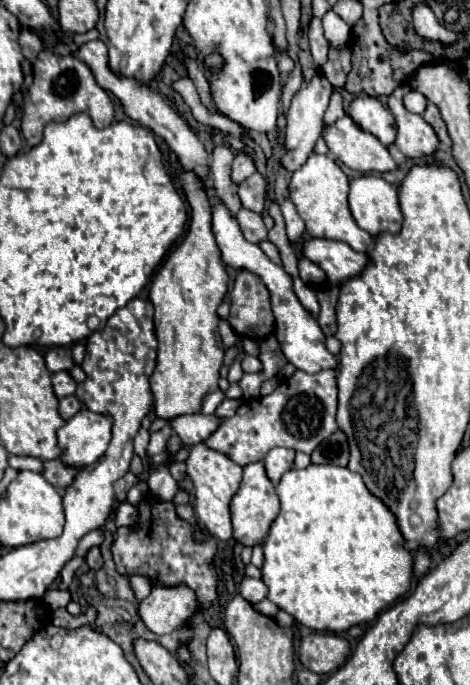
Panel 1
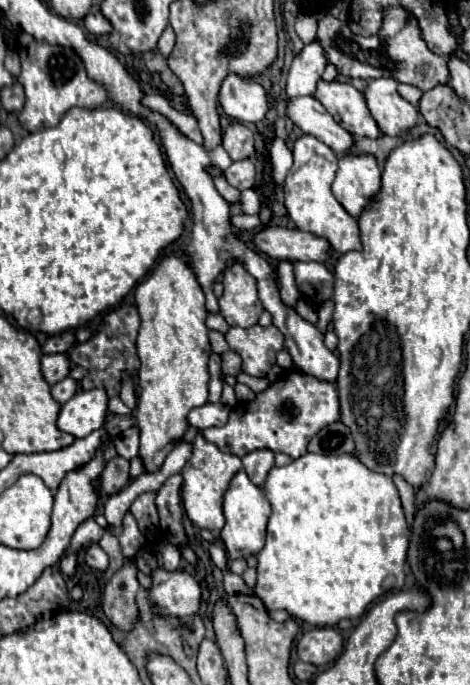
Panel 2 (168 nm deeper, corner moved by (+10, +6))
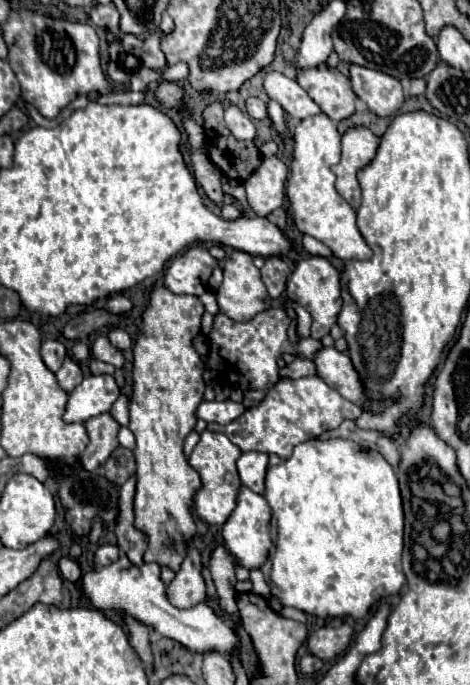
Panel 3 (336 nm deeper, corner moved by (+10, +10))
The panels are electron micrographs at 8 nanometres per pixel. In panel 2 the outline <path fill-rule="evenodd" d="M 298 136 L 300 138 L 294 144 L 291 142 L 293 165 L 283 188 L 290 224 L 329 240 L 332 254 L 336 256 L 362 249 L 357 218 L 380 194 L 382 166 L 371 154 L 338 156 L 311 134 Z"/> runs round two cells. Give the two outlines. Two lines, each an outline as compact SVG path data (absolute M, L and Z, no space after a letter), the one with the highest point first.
M311 134L298 136L300 138L294 144L291 142L293 165L286 175L283 188L290 224L303 232L311 232L329 240L332 254L336 256L362 249L357 219L344 210L331 190L340 156Z
M345 153L337 163L332 193L352 218L360 218L382 187L382 166L371 154Z

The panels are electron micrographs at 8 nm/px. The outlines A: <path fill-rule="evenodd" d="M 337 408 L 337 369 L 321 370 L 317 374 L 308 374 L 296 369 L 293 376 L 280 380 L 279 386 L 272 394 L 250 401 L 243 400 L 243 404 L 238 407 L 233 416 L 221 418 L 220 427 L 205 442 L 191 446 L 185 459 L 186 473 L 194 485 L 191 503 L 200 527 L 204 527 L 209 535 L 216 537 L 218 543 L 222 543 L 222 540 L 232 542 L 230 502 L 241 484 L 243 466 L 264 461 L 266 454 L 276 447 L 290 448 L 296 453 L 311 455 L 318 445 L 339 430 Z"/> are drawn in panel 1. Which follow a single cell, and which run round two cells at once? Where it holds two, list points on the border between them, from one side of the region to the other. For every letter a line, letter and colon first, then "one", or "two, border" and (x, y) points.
A: two, border (204, 443), (221, 451), (242, 466)

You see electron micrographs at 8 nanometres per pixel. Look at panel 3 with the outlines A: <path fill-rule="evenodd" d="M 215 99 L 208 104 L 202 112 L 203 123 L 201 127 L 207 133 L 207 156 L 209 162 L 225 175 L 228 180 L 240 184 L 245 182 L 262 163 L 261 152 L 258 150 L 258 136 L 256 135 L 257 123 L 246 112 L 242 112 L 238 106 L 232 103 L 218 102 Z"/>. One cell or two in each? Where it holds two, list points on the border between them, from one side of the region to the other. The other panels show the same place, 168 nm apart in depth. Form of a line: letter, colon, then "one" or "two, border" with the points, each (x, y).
A: two, border (225, 104), (224, 120), (229, 131), (237, 139), (256, 140)

